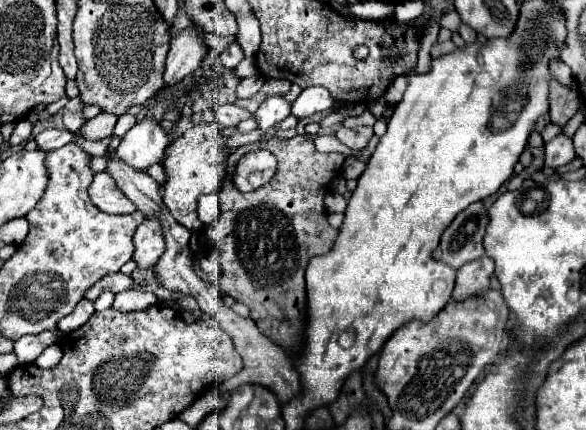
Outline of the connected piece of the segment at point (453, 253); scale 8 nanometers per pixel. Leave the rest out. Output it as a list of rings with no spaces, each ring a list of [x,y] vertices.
[[[475,202],[467,210],[459,212],[441,236],[439,260],[453,270],[459,270],[463,264],[483,258],[483,236],[487,222],[487,210],[481,202]]]

